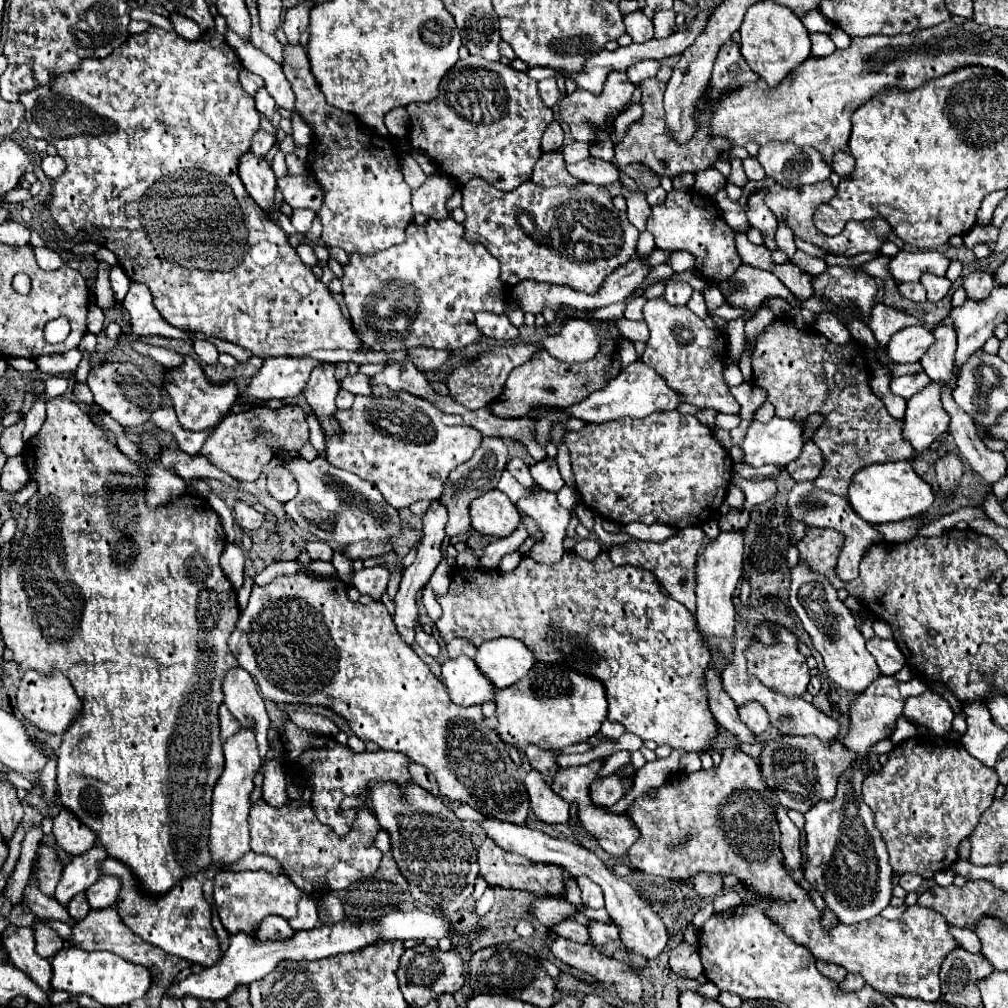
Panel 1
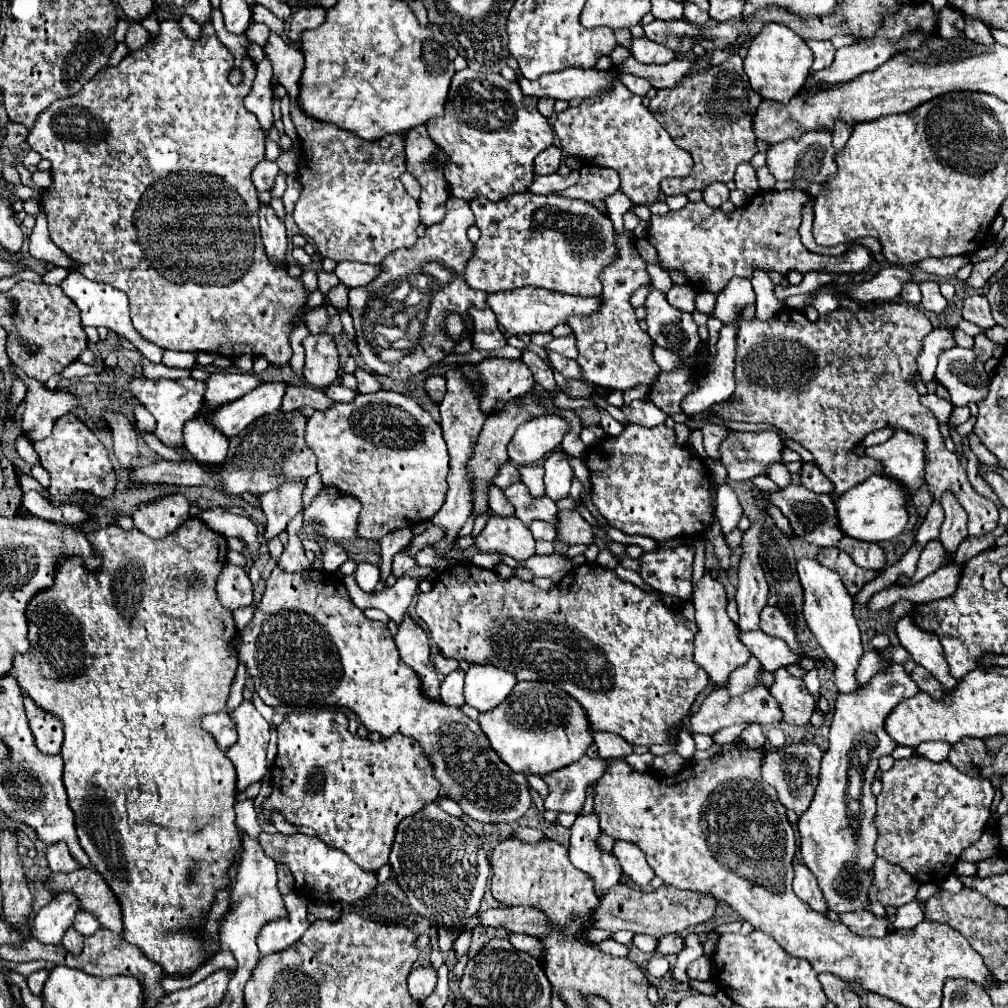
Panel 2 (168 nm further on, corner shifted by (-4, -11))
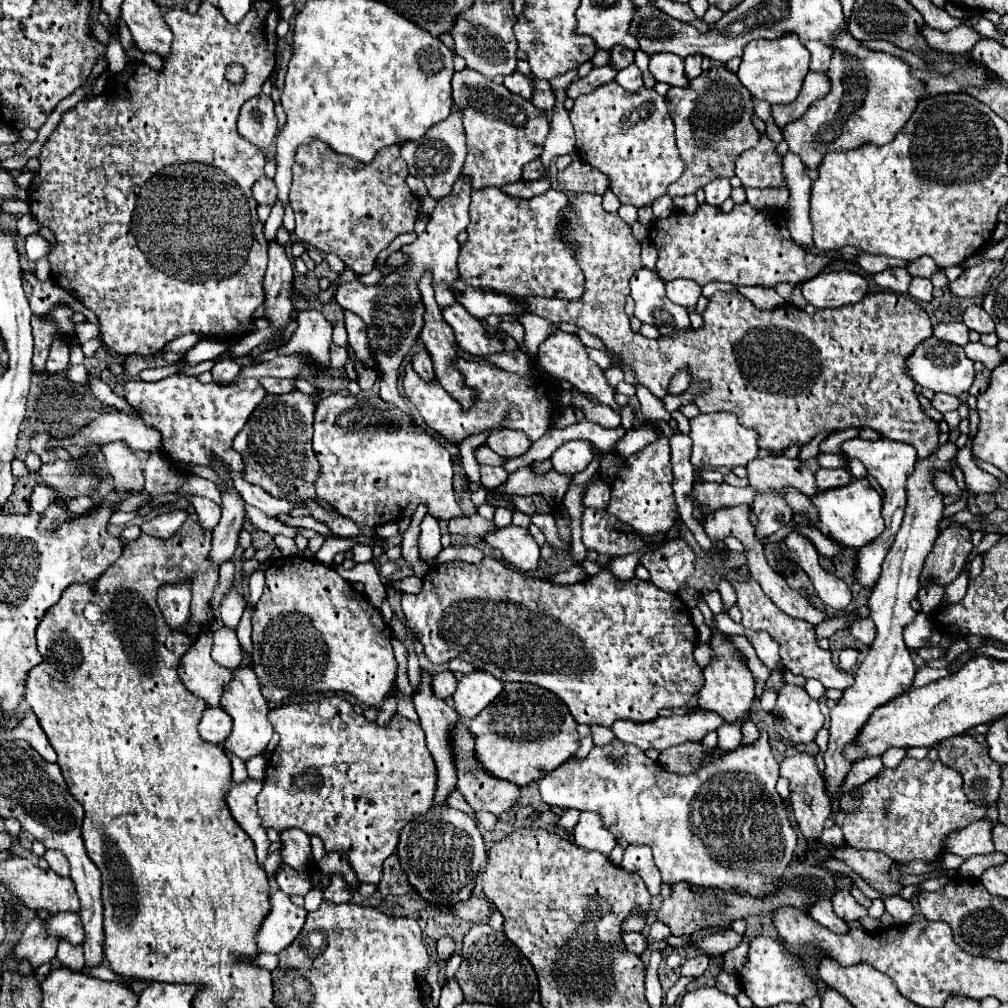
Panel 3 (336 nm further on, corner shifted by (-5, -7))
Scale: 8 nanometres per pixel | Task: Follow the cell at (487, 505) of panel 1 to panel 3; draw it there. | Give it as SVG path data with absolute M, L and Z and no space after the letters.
M509 525L487 535L485 543L499 549L503 561L521 573L533 573L539 567L539 545L531 537L529 529Z

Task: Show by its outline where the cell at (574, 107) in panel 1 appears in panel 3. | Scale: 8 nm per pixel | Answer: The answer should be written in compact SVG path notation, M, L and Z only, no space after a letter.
M615 81L575 99L571 123L577 137L581 161L609 175L611 191L621 203L645 207L663 197L667 187L683 173L675 145L675 127L667 113L665 97L655 89L641 87L635 93L621 89Z

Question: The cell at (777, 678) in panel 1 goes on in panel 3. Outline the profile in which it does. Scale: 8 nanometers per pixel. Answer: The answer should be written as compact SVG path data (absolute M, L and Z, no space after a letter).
M785 685L779 691L771 713L775 717L775 731L779 739L789 743L813 741L825 723L825 717L819 711L819 703L797 685Z

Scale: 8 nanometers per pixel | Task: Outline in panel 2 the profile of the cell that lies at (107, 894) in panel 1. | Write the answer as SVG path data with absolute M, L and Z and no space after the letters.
M80 909L80 911L76 913L72 925L74 925L84 937L88 937L88 935L92 935L94 931L100 929L100 921L98 921L98 917L96 917L94 913L90 913L90 911L84 911L84 909Z

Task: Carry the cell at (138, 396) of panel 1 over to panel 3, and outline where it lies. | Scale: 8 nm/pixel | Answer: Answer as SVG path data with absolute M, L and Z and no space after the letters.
M115 441L109 445L101 447L103 457L105 457L105 467L109 471L109 475L113 477L113 489L121 495L131 493L143 493L143 471L141 465L133 453L133 449L129 449L125 443Z

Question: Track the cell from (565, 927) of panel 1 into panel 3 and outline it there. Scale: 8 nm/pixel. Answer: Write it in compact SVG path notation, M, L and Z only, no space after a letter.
M623 933L623 941L631 953L641 955L647 949L647 939L643 937L643 933Z

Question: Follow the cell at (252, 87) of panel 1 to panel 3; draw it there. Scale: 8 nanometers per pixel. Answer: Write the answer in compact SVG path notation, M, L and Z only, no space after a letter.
M257 95L249 99L241 107L239 121L237 121L237 133L245 137L245 141L257 145L257 147L267 147L275 135L277 135L277 117L273 113L273 99L269 95Z

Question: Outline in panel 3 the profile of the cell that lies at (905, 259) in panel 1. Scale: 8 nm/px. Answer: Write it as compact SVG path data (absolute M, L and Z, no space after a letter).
M829 271L801 283L801 293L817 309L843 307L867 293L867 281L851 271Z

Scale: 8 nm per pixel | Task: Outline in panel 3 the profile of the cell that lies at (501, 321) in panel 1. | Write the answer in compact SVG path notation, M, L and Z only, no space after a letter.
M453 303L441 309L441 315L445 323L453 329L455 341L463 351L471 355L487 355L487 353L497 353L503 349L503 343L489 339L481 321L465 313L465 309L459 303Z

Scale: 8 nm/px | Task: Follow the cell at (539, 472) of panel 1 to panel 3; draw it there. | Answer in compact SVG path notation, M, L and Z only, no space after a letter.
M569 441L553 453L551 463L553 463L553 469L557 473L573 475L573 473L583 471L593 461L593 457L595 457L593 443L589 443L589 441Z

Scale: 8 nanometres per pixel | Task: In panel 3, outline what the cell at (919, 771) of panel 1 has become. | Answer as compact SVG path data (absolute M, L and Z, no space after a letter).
M903 759L897 769L883 769L879 771L871 781L859 785L859 805L853 813L843 811L841 807L837 811L831 811L829 817L835 821L837 827L841 827L845 841L853 849L867 849L867 851L879 851L887 855L889 859L897 863L905 863L911 859L923 859L933 861L943 853L945 835L951 831L959 831L967 827L973 821L983 819L987 809L977 809L977 805L969 805L965 801L965 793L961 793L961 775L945 765L941 761L929 761L929 759Z

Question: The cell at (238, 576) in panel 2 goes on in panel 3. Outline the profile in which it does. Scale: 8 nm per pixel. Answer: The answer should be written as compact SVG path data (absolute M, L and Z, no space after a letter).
M231 587L231 591L225 595L223 599L223 605L221 605L221 619L225 623L225 627L229 629L237 629L237 623L241 619L241 613L245 609L245 597L239 595L235 591L235 587Z

